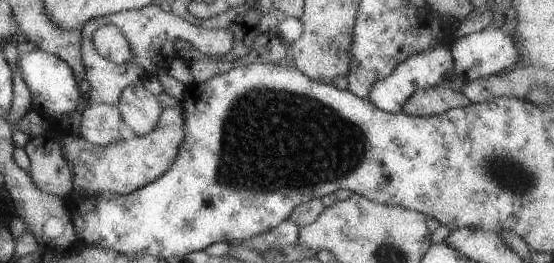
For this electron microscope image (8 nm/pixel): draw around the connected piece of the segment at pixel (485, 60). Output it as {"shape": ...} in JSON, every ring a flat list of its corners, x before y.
{"shape":[[494,25,453,40,449,43,449,46,453,62,452,73,465,82,498,74,518,66,518,51,513,38,511,39,509,35,506,35,499,27]]}

